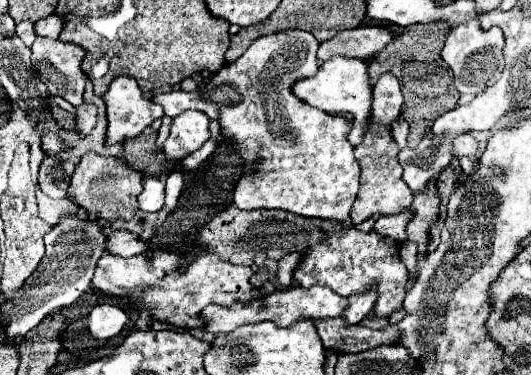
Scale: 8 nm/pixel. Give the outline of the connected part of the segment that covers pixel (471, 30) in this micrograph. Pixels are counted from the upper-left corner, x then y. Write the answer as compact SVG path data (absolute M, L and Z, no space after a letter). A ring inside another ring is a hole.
M477 18L467 20L449 32L441 58L449 64L453 76L455 76L455 88L461 94L481 94L485 88L493 86L501 78L501 72L505 68L503 32L497 26L483 30Z

